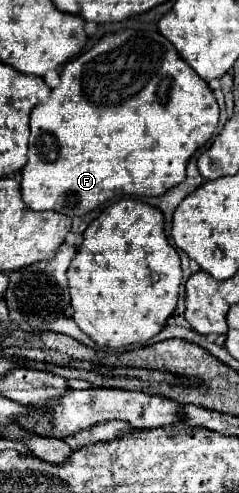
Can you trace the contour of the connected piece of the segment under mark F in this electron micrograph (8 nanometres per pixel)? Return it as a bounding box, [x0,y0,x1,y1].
[21,29,219,217]

